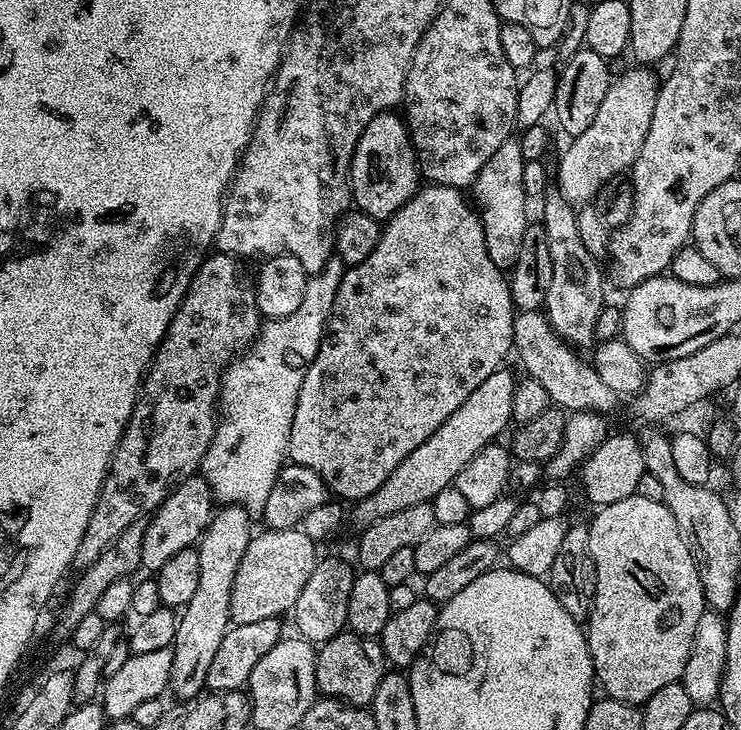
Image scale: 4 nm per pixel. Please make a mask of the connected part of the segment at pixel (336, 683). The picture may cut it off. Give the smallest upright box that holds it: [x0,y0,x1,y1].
[316,630,386,706]

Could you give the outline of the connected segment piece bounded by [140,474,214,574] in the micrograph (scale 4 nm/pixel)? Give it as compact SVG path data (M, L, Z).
M203 475L191 476L177 484L156 507L156 511L147 517L146 534L142 538L141 565L149 568L149 573L155 574L162 566L166 566L166 562L170 562L170 558L174 558L174 554L178 554L178 550L193 547L207 530L213 511L214 497Z

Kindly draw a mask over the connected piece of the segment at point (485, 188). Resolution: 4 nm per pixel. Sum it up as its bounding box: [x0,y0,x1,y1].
[470,138,530,270]

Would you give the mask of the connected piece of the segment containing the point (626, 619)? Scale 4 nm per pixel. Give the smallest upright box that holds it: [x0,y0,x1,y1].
[586,495,706,706]

